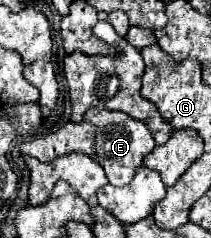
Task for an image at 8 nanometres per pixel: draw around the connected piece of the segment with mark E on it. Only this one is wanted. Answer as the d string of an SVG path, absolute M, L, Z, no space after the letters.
M93 107L85 113L81 123L67 123L57 133L23 143L21 151L23 155L35 157L43 163L51 163L53 159L61 155L69 155L69 153L85 153L105 169L109 183L123 187L133 181L137 169L143 165L143 157L151 153L153 147L155 147L155 141L143 121L137 121L123 111L107 111L107 109L99 111Z

